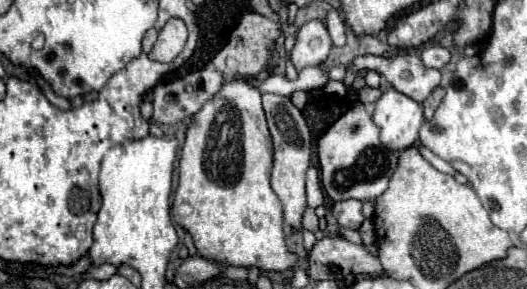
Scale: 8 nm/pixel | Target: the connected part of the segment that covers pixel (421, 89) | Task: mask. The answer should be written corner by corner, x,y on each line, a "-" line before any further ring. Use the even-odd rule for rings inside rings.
399,54
391,60
379,56
359,56
353,60
353,66
357,70
377,70
397,92
403,92
415,102
423,102
441,82
439,70
425,68
421,58
415,54

